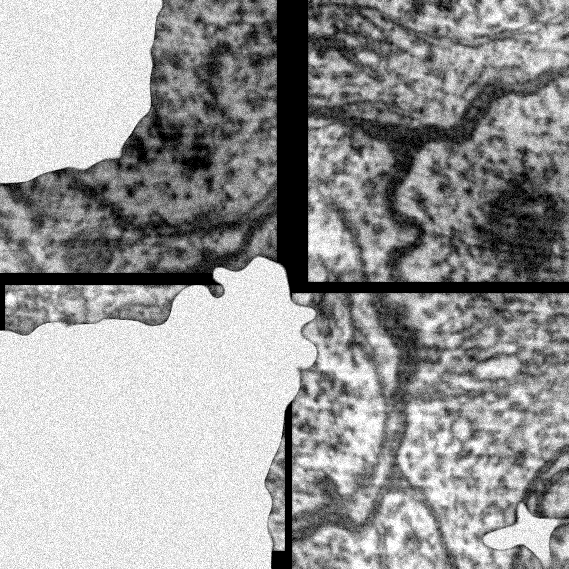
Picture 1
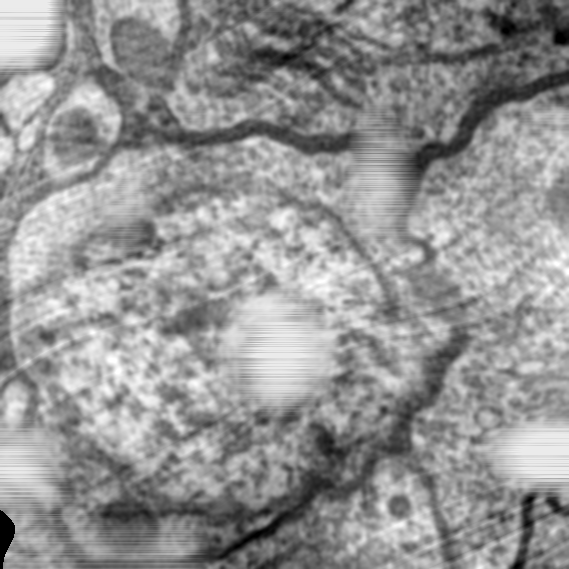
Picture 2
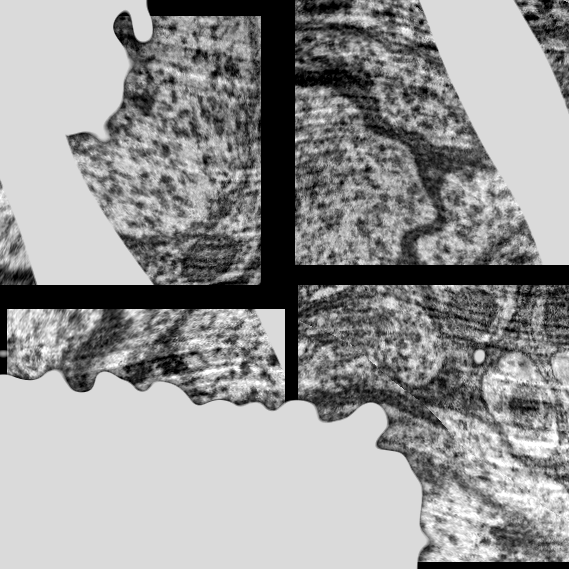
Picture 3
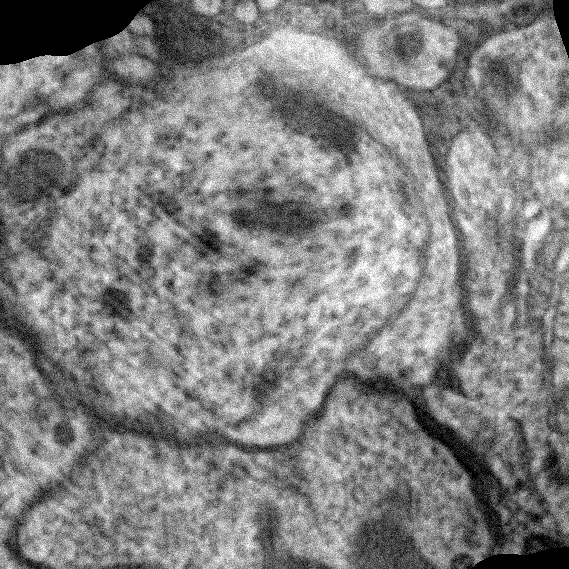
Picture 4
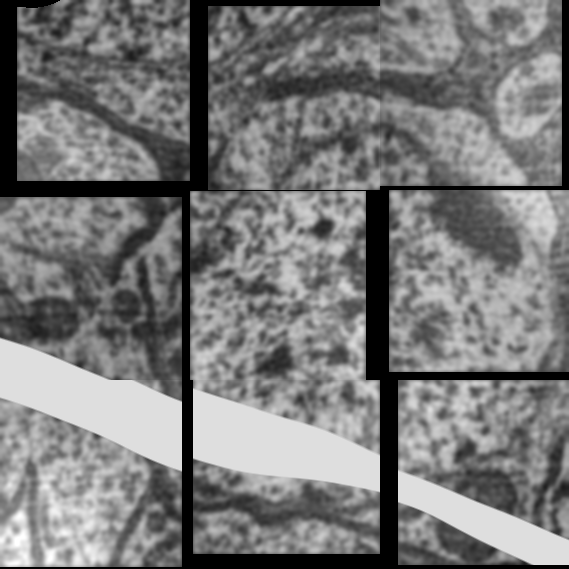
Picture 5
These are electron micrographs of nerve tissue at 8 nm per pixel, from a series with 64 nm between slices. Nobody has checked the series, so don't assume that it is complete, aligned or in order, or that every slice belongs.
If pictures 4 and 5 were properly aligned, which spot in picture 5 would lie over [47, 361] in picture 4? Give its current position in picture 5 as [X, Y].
[222, 494]

